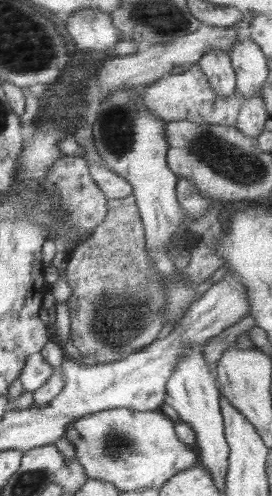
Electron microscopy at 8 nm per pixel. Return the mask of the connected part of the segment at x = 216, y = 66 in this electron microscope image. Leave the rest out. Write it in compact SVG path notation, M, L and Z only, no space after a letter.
M209 51L204 54L199 64L218 95L228 97L237 92L238 78L232 65L230 51Z

